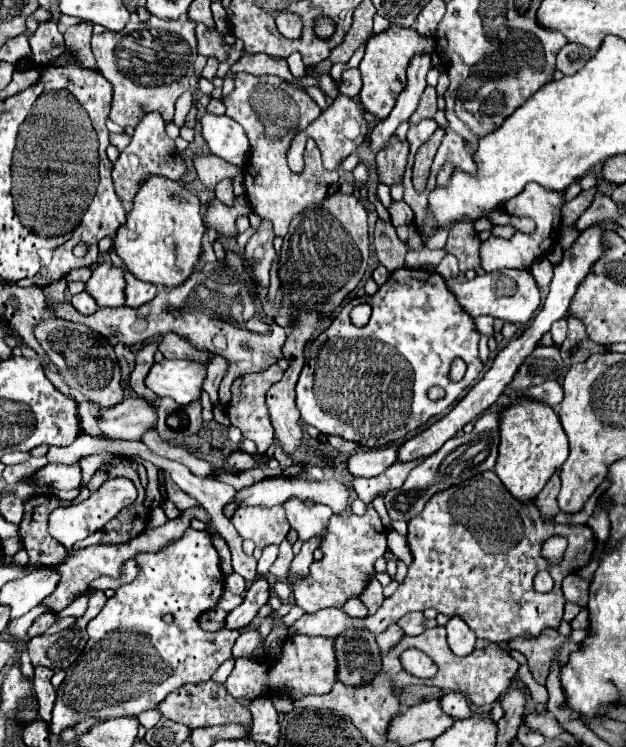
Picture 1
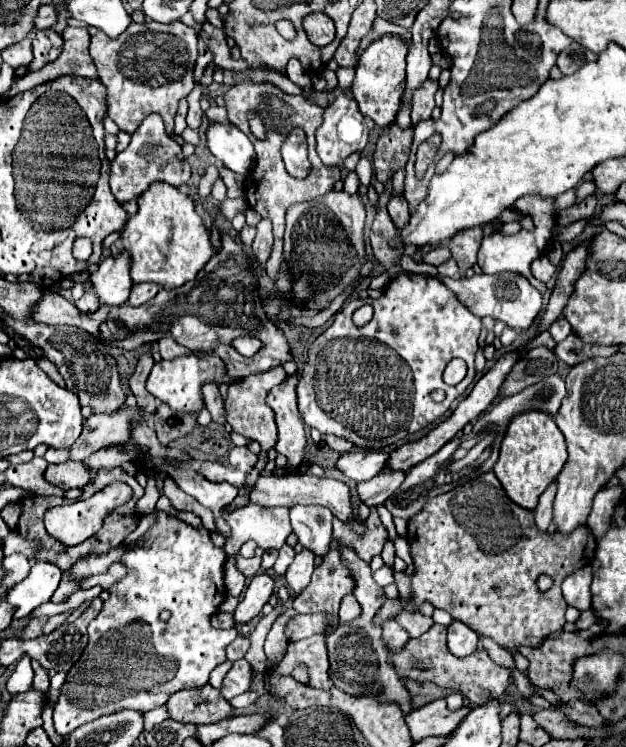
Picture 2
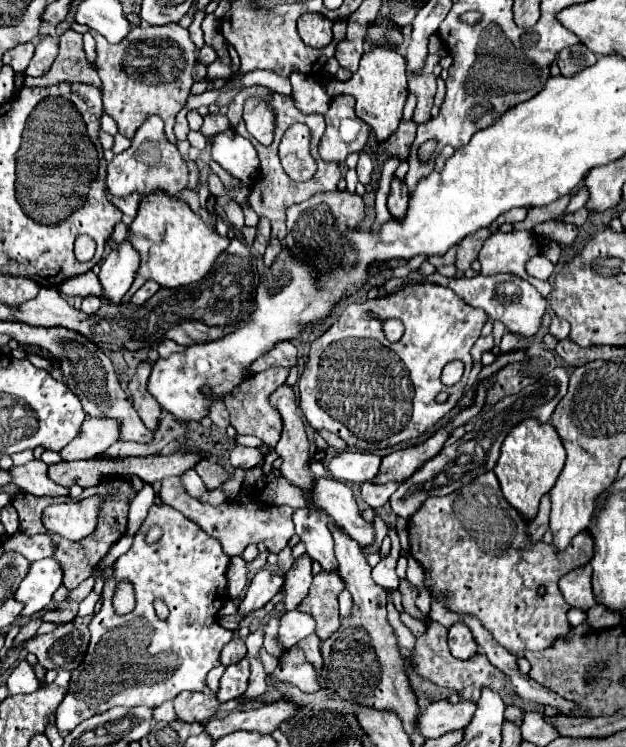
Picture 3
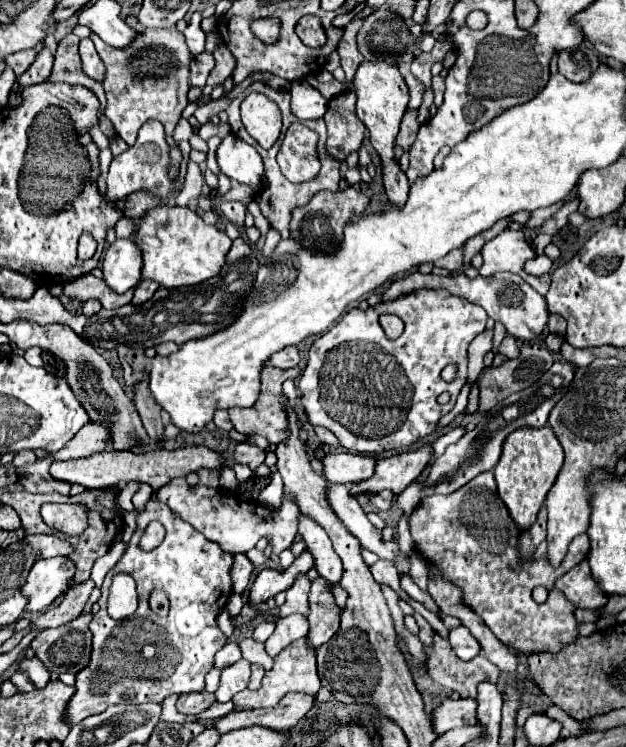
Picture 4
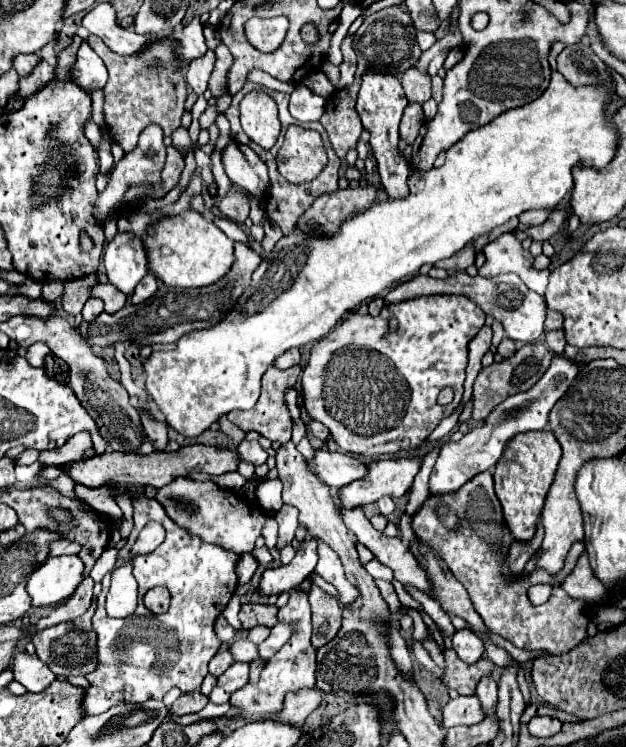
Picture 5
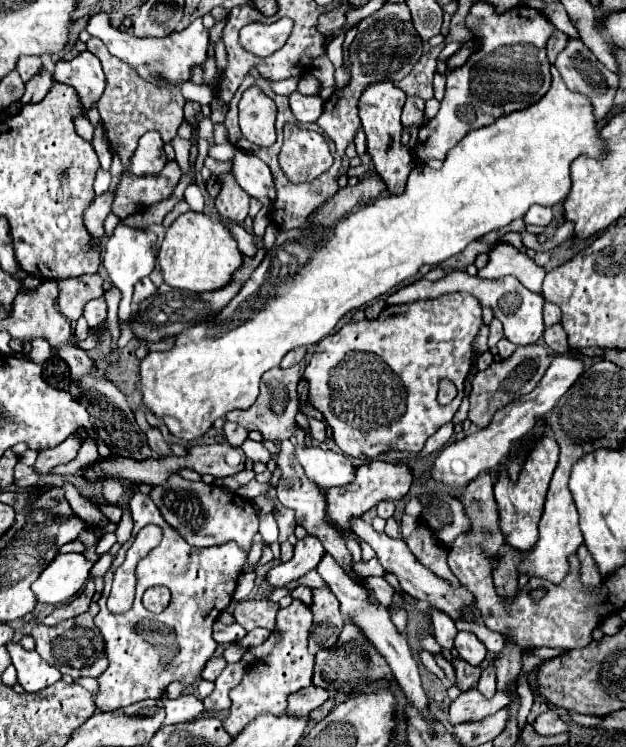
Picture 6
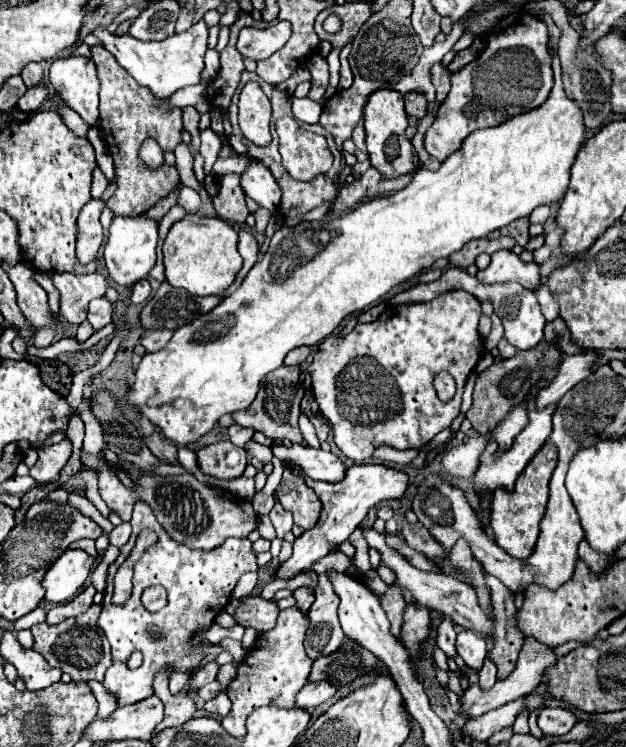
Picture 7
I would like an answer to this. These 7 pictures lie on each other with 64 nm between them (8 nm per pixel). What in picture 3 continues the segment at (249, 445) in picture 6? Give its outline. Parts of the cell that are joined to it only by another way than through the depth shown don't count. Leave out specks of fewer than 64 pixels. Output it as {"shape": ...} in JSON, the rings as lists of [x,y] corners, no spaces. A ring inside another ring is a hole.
{"shape":[[[236,446],[236,448],[232,450],[232,454],[230,454],[230,464],[232,464],[234,468],[244,468],[244,470],[248,470],[248,468],[258,466],[258,464],[262,462],[262,458],[264,458],[264,454],[262,454],[258,448]]]}

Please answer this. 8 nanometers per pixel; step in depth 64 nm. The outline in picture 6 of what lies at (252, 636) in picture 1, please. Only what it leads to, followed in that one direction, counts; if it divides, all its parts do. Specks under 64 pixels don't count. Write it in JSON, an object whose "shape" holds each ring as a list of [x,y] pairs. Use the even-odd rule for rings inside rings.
{"shape":[[[214,656],[214,658],[210,658],[210,660],[206,662],[206,666],[204,666],[200,678],[202,678],[202,680],[212,680],[212,682],[214,682],[214,680],[218,678],[218,674],[222,672],[224,666],[226,666],[224,658],[222,658],[222,656]]]}

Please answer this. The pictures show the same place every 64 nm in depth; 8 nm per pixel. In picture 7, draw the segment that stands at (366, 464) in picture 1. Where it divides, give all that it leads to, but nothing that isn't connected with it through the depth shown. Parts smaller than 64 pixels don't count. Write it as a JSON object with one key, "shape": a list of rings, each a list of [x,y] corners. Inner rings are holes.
{"shape":[[[292,444],[290,448],[278,446],[274,448],[276,458],[280,460],[290,460],[296,462],[306,476],[312,480],[322,480],[322,482],[334,482],[342,480],[346,468],[344,464],[332,454],[322,448],[310,448],[302,444]]]}

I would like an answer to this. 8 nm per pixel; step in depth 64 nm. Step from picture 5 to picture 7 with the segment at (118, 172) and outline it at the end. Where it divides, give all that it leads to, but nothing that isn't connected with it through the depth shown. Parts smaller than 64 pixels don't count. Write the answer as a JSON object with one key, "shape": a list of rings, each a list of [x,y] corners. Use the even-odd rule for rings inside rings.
{"shape":[[[146,140],[146,144],[142,144],[140,156],[142,156],[142,162],[144,162],[148,168],[158,168],[160,164],[164,164],[164,154],[162,154],[162,150],[158,148],[158,144],[154,144],[152,140]],[[90,200],[78,216],[78,222],[76,222],[76,228],[78,228],[76,256],[78,256],[80,264],[92,262],[98,254],[98,248],[100,248],[102,238],[104,238],[102,226],[98,224],[98,218],[100,218],[100,212],[104,206],[106,206],[106,202],[102,202],[102,200]]]}

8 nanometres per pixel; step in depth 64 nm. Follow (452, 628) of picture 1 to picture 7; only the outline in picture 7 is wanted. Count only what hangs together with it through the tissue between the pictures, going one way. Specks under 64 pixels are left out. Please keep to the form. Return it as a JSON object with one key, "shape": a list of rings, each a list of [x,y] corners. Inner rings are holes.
{"shape":[[[462,630],[458,634],[456,650],[468,668],[472,668],[476,672],[482,668],[482,662],[486,658],[486,640],[482,640],[482,636],[478,636],[476,632]]]}

